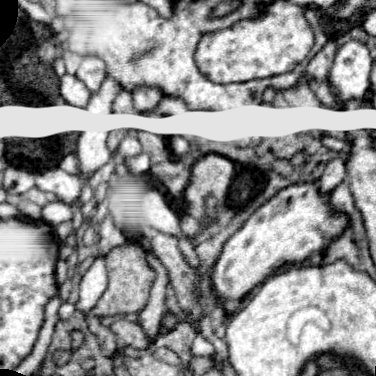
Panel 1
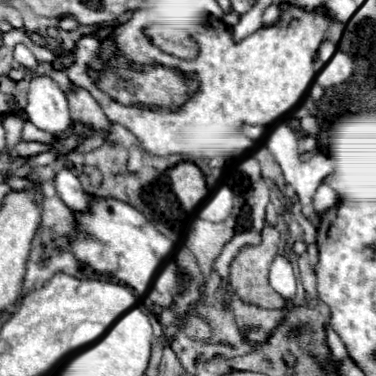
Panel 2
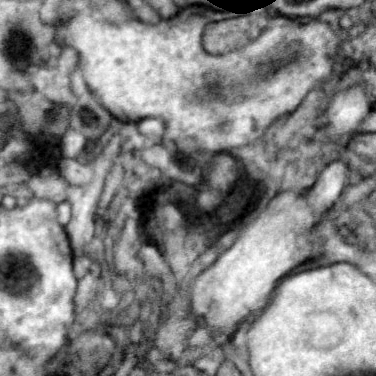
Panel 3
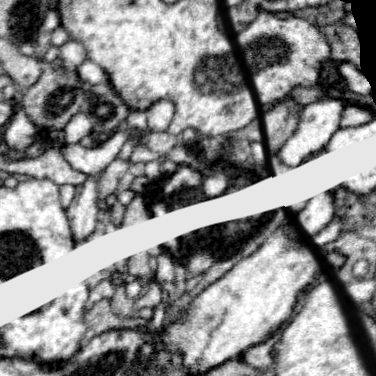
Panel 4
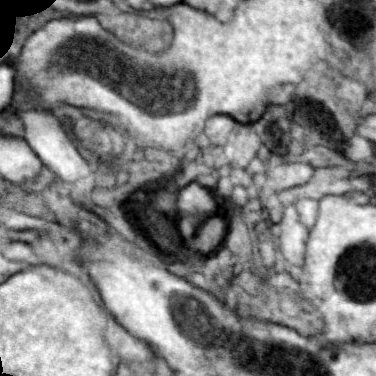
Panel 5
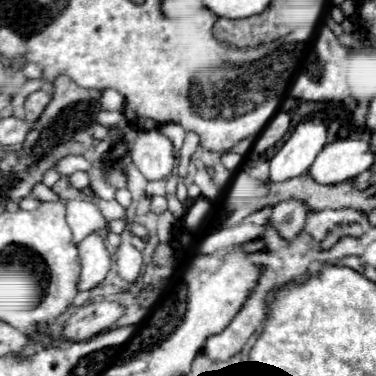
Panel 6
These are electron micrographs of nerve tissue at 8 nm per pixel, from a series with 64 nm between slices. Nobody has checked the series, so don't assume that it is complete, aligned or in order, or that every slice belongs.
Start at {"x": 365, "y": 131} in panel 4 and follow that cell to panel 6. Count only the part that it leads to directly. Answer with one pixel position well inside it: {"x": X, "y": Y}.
{"x": 343, "y": 160}

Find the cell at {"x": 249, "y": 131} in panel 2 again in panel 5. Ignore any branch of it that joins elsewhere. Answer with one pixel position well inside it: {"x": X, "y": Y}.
{"x": 215, "y": 128}

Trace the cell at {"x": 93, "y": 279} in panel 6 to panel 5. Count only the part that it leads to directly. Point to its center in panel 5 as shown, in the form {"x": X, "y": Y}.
{"x": 294, "y": 235}

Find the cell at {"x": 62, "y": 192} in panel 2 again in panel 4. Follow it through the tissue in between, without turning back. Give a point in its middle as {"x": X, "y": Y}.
{"x": 320, "y": 212}

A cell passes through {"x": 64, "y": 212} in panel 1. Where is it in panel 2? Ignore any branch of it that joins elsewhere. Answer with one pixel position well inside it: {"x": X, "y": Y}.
{"x": 324, "y": 198}

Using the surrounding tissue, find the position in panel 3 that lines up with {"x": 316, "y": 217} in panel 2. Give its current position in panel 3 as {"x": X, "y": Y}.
{"x": 71, "y": 235}

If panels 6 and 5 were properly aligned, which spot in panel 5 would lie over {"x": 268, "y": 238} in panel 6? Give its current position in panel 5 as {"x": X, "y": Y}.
{"x": 92, "y": 247}

